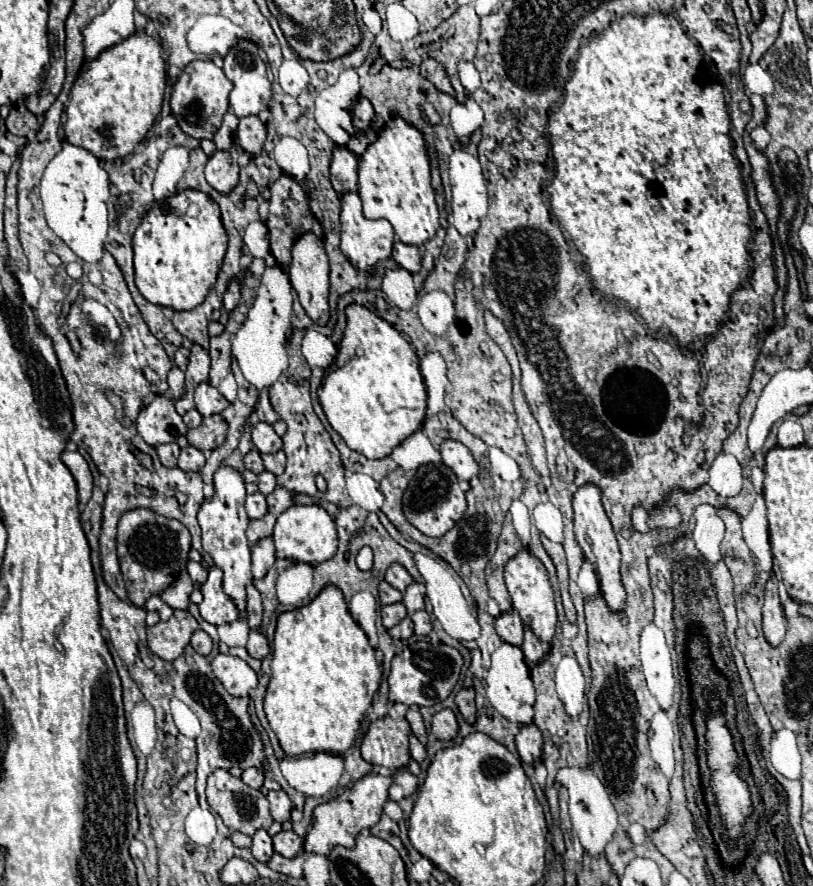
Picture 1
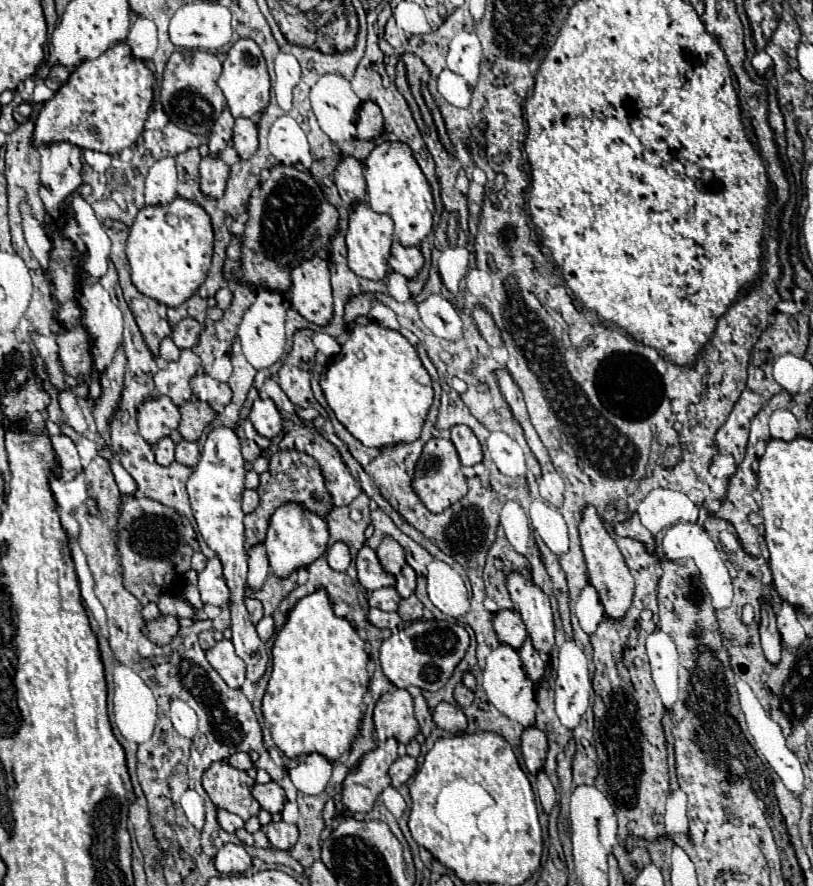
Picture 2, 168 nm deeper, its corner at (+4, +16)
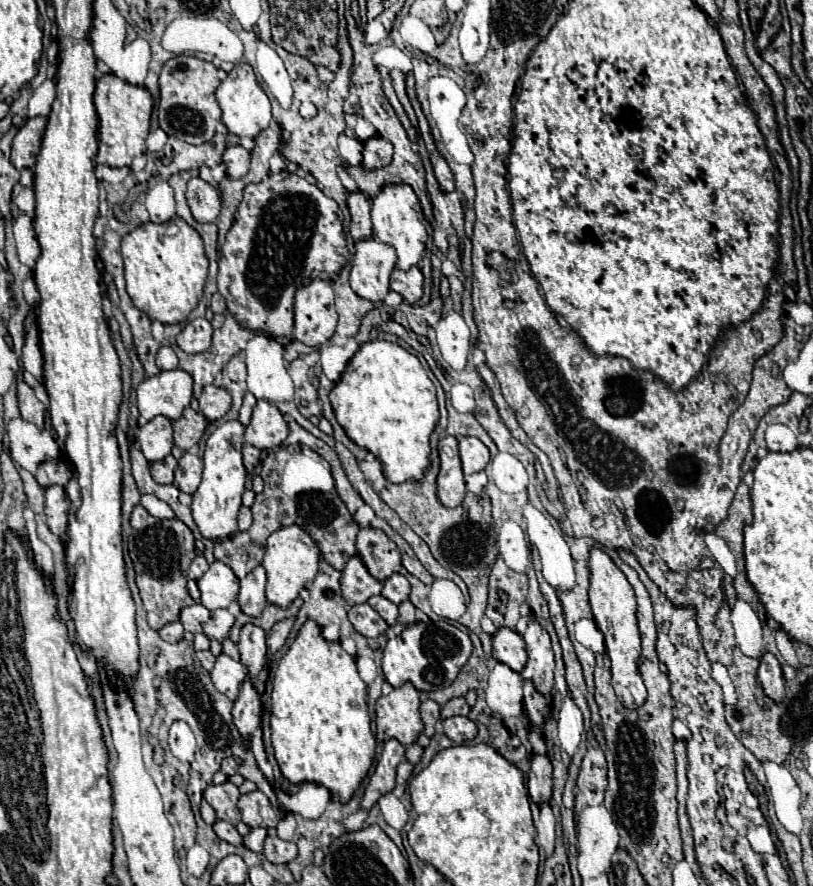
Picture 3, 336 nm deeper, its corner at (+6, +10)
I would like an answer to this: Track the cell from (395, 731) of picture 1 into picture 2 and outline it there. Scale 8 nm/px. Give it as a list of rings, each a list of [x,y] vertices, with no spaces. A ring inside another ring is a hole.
[[[398,688],[380,696],[374,708],[374,728],[380,742],[394,736],[402,744],[408,744],[420,732],[420,724],[414,718],[414,700],[408,690]]]

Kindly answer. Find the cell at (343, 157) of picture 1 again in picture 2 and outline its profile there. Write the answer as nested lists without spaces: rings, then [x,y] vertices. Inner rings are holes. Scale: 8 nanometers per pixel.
[[[342,156],[336,174],[334,174],[338,192],[348,208],[356,206],[356,200],[366,202],[366,184],[364,184],[364,170],[356,158]]]

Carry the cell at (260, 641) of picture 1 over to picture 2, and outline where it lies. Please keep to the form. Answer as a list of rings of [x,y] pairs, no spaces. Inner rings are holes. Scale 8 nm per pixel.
[[[264,616],[264,618],[260,620],[260,624],[256,626],[256,632],[258,632],[258,636],[260,636],[260,640],[262,640],[262,642],[266,642],[268,638],[272,638],[272,636],[274,636],[274,632],[276,632],[272,616]]]

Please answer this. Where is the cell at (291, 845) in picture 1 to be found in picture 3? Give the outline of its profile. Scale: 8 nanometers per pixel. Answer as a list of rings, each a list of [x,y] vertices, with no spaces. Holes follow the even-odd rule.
[[[270,834],[264,840],[264,856],[274,862],[274,864],[286,864],[290,860],[294,860],[298,854],[298,848],[294,842],[290,840],[280,840],[278,836]]]

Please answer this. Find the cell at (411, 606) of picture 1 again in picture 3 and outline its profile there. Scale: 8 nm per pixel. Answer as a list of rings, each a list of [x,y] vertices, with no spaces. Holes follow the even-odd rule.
[[[394,574],[388,580],[384,580],[382,596],[386,596],[390,602],[400,604],[400,602],[404,602],[408,598],[408,594],[410,594],[410,584],[402,574]]]

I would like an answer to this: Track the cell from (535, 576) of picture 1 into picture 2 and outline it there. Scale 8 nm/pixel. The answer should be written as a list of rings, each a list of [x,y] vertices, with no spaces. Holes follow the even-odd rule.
[[[528,572],[508,574],[508,590],[534,650],[548,656],[554,648],[554,620],[548,596],[532,582]]]

